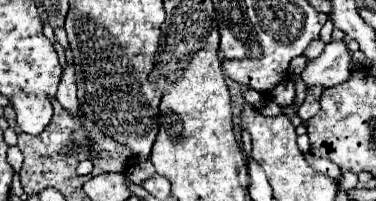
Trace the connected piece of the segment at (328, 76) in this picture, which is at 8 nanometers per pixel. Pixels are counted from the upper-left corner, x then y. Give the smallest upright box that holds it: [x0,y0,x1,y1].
[300,42,350,88]

